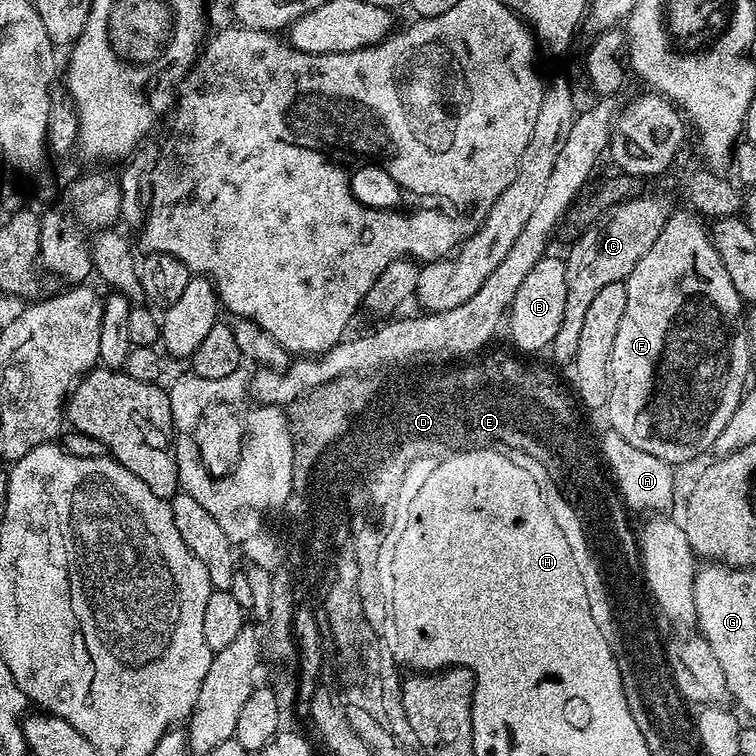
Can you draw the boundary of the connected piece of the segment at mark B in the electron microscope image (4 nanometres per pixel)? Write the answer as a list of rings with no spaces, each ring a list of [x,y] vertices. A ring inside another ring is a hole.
[[[545,254],[526,274],[522,286],[514,294],[510,311],[506,316],[506,328],[512,331],[512,340],[521,348],[519,351],[540,352],[551,345],[562,324],[563,311],[566,309],[566,270],[564,260],[553,254]]]

